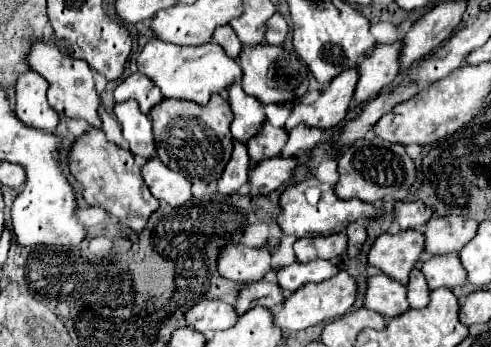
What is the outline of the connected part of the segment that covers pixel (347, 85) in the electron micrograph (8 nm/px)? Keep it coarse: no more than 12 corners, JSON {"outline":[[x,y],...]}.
{"outline":[[340,72],[312,104],[296,104],[284,128],[300,122],[334,128],[346,116],[360,78]]}

